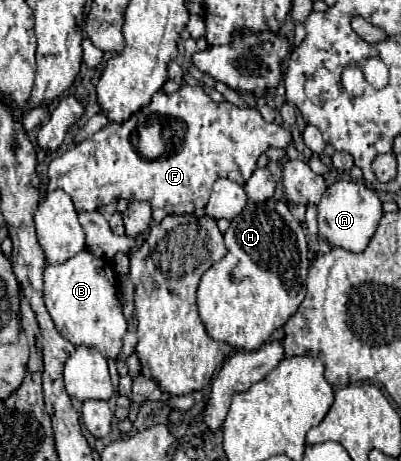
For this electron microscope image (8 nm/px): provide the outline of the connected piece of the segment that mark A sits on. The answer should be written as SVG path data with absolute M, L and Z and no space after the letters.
M339 181L327 187L319 201L319 235L327 239L333 247L343 247L347 251L363 251L373 237L379 219L383 217L381 211L381 201L377 193L367 189L365 185L359 185L355 181Z

